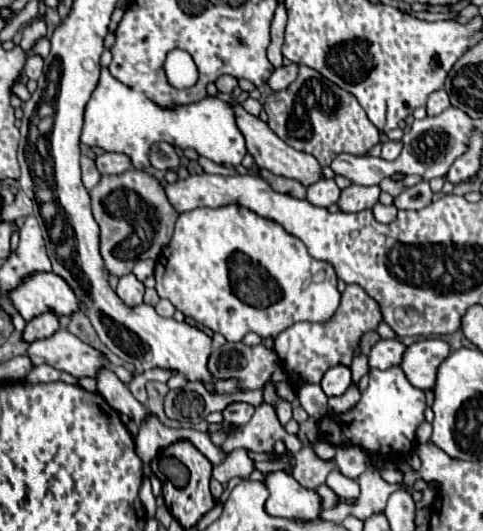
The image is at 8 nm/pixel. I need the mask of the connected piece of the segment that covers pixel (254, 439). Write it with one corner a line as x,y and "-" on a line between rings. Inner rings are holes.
261,403
255,409
255,415
251,419
251,423
247,423
245,427
241,427
239,431
235,431
235,435
227,437
225,443
221,445
223,453
231,453
233,449
249,449
255,453
269,453
275,445
277,439
285,441
285,447
293,453
297,453
303,445
289,435
283,425
277,419
275,407
271,403

